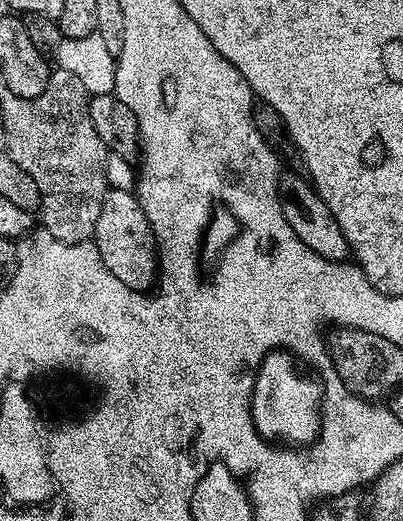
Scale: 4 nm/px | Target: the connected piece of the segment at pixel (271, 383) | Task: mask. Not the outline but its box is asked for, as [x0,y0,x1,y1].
[250,351,322,445]

